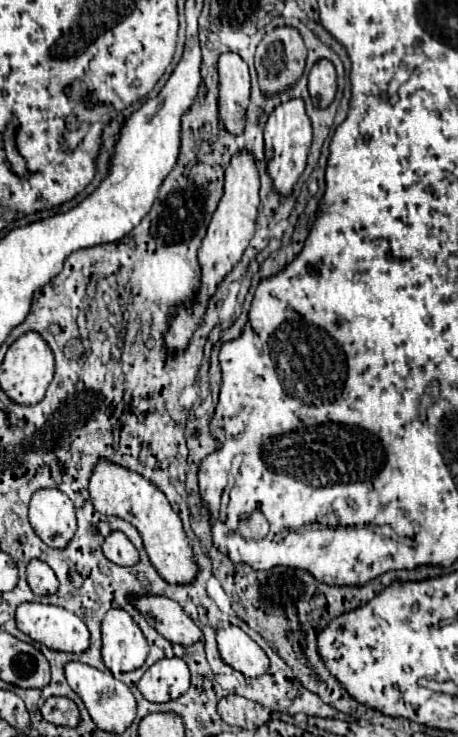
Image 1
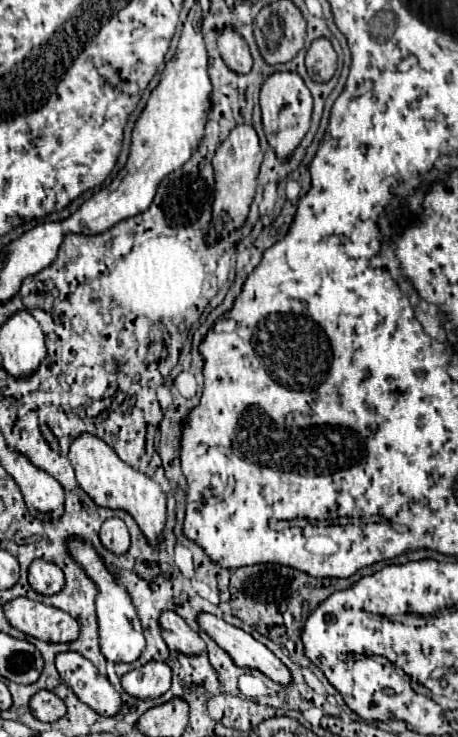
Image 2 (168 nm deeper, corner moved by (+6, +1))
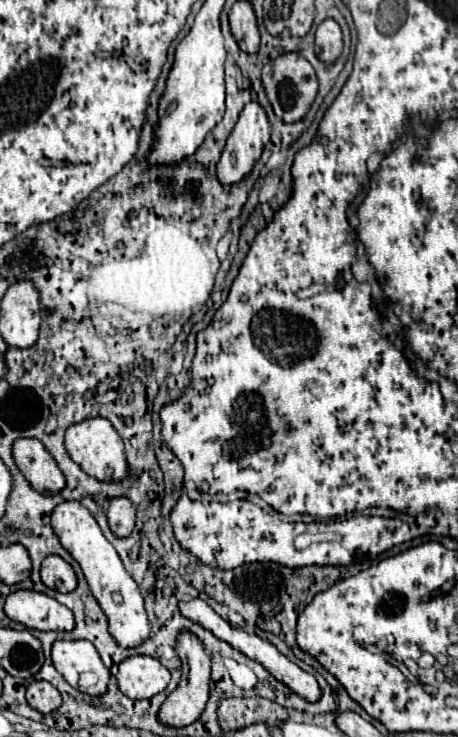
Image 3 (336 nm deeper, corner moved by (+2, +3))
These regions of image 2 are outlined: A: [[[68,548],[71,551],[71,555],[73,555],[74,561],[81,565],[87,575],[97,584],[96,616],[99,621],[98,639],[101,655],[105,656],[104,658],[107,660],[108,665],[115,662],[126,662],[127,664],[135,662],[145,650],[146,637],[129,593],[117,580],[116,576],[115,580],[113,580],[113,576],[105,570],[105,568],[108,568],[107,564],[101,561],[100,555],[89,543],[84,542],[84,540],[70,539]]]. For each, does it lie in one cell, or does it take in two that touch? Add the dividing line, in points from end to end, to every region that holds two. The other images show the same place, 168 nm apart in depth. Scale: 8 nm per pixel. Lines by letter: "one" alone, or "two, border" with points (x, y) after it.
A: one

